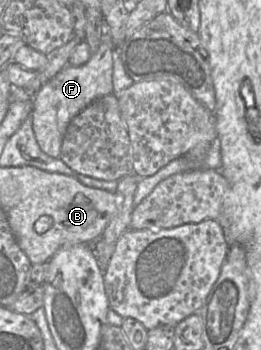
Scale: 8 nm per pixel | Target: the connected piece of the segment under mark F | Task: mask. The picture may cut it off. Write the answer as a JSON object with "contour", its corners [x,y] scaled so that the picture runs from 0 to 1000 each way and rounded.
{"contour":[[[421,80],[398,89],[383,129],[310,189],[253,186],[126,280],[123,363],[153,426],[199,451],[234,437],[238,403],[268,346],[372,280],[433,266],[429,211],[437,140]]]}

